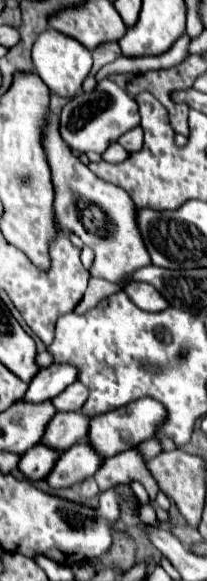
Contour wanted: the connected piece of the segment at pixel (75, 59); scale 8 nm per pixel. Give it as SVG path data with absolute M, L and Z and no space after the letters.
M47 29L45 33L41 33L41 37L37 37L31 57L33 57L35 73L49 87L49 91L59 97L75 97L81 91L81 85L83 85L85 77L89 75L91 63L93 63L91 51L87 47L83 47L81 43L77 43L71 37L65 37L63 33L55 31L55 29Z

